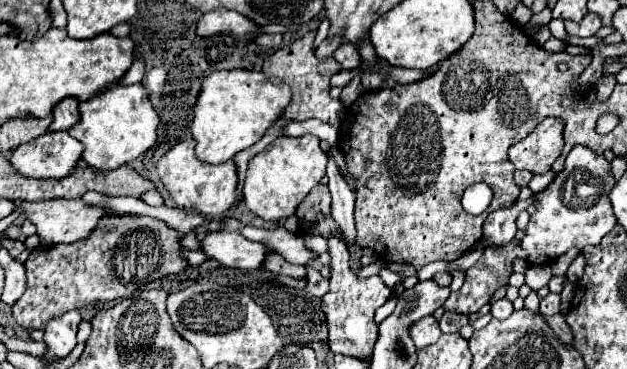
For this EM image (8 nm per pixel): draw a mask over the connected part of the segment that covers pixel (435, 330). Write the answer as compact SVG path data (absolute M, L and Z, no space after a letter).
M427 315L409 327L409 335L411 335L415 347L421 349L425 345L433 345L433 341L437 341L441 337L441 329L439 329L437 319L433 315Z

